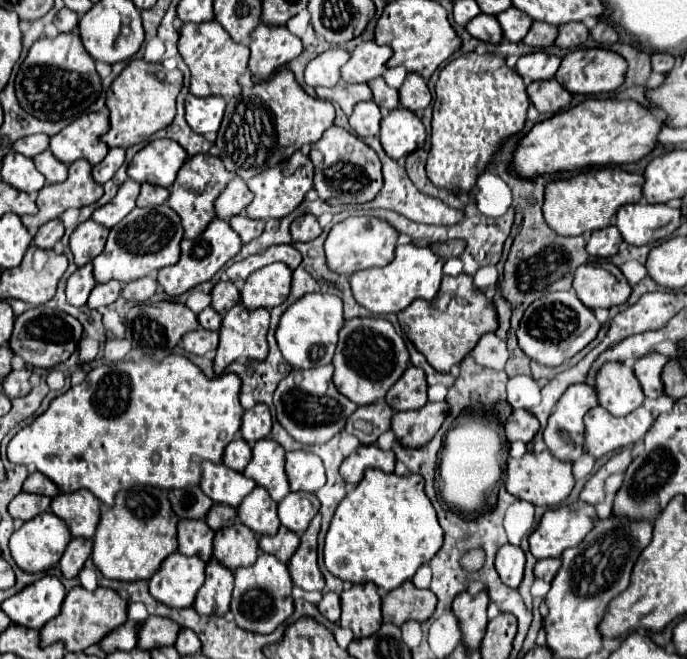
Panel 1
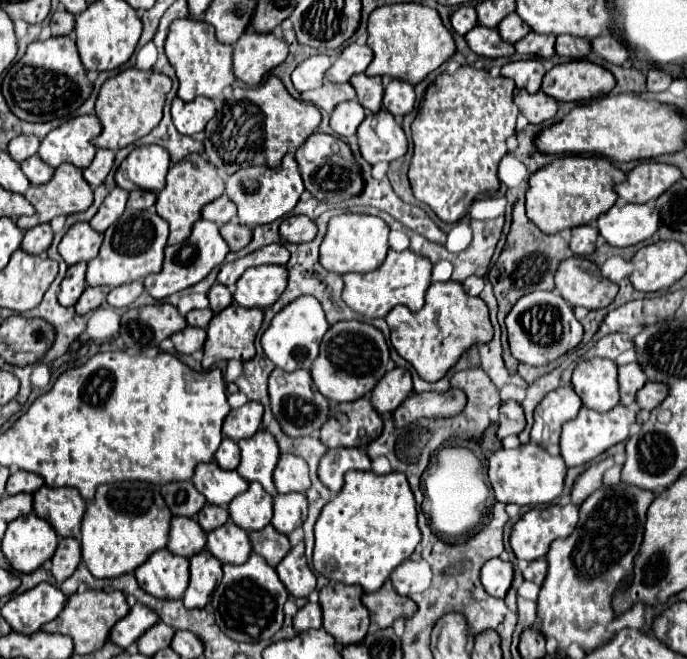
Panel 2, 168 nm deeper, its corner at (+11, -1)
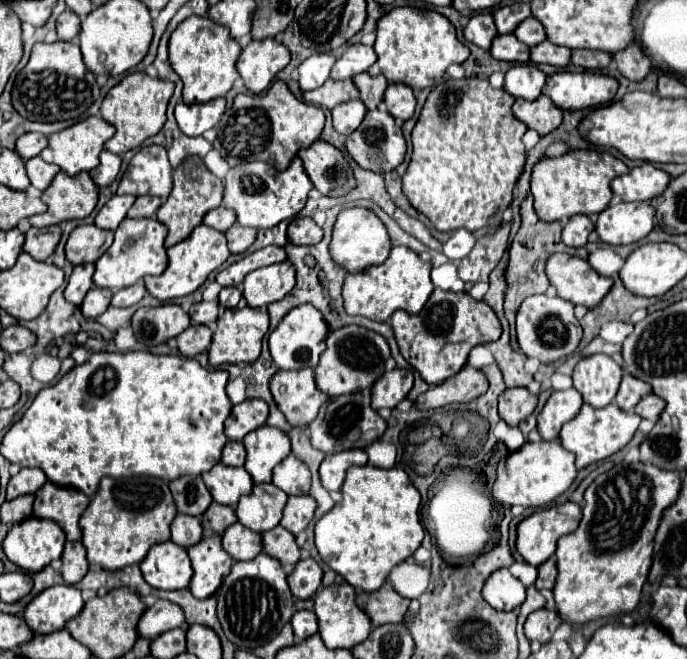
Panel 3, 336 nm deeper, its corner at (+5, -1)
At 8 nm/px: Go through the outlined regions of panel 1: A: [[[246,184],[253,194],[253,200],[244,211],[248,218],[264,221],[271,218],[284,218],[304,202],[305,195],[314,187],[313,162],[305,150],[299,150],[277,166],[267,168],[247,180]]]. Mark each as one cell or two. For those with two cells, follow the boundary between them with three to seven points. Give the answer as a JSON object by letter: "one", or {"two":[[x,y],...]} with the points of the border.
{"A":"one"}

